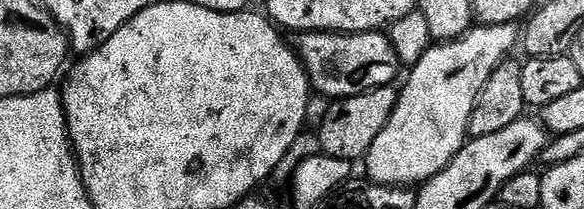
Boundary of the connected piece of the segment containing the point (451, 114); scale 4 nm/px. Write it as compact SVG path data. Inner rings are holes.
M505 23L503 25L472 26L466 31L462 39L436 42L410 68L407 84L399 91L399 100L381 133L377 133L377 141L367 151L366 178L373 183L385 183L388 187L401 187L404 185L422 185L428 179L432 179L457 153L462 149L469 138L473 109L477 105L477 97L485 89L493 69L503 63L503 60L512 54L511 51L520 42L521 35L516 24Z

